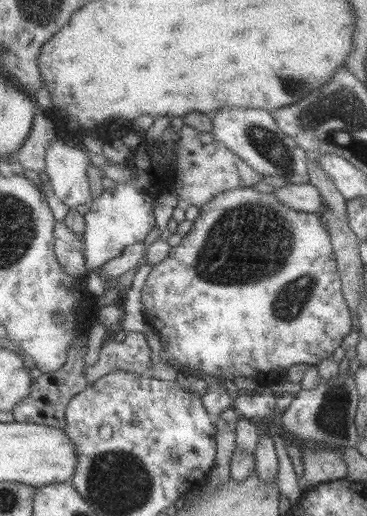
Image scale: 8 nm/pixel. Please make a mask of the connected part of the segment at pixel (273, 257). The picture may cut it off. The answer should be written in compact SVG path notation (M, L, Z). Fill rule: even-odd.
M235 188L219 192L204 206L200 207L199 216L192 222L191 228L183 236L181 243L172 246L165 259L152 265L146 281L140 290L140 302L144 306L146 320L156 331L158 340L163 346L161 356L179 371L194 370L218 379L231 379L242 376L254 379L259 387L267 386L273 380L283 378L285 370L292 364L316 365L323 359L331 358L334 350L351 332L351 316L340 289L340 278L336 269L335 257L332 253L330 236L316 213L298 212L279 205L279 201L269 193L259 193L251 189Z

